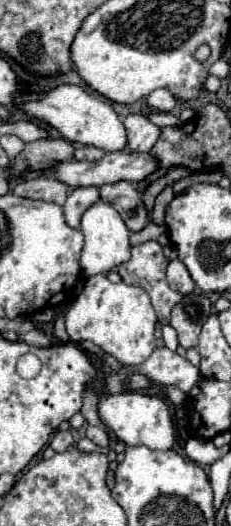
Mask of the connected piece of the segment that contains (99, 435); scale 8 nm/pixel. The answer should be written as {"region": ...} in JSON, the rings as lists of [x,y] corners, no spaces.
{"region":[[[88,426],[86,436],[88,436],[94,444],[98,444],[98,446],[108,446],[108,442],[110,442],[106,430],[102,430],[102,428],[98,428],[98,426]]]}

